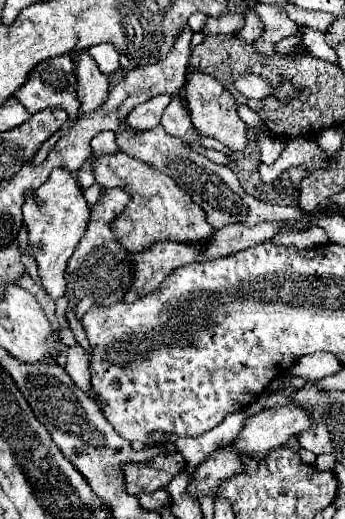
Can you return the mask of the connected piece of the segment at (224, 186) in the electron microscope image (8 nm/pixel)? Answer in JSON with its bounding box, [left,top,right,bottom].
[116,126,304,228]

